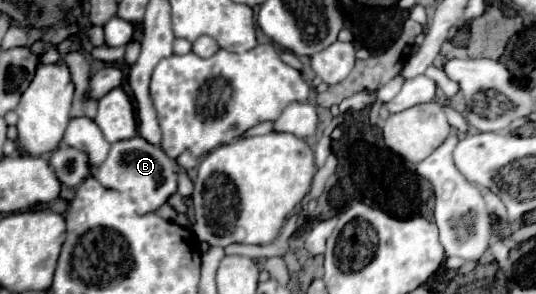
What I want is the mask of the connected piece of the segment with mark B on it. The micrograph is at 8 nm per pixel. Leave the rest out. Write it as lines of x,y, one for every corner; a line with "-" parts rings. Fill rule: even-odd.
135,136
129,140
121,140
117,144
111,144
107,160
95,168
93,176
105,188
113,188
129,194
137,206
137,212
149,214
161,208
177,192
177,172
181,172
181,166
177,164
177,160
169,158
159,146
149,144
141,136

